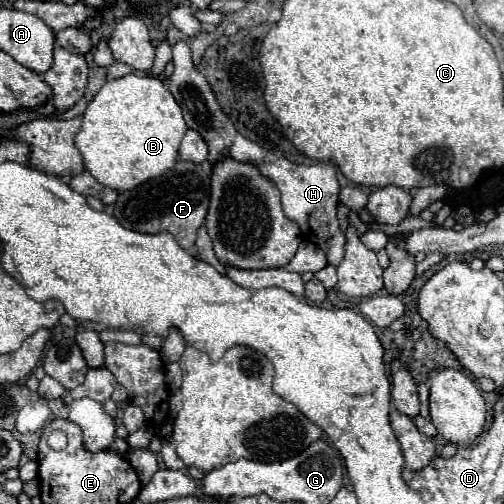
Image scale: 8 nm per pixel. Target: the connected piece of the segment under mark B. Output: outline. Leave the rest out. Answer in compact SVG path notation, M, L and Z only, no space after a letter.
M128 74L124 78L106 80L98 90L82 114L82 128L74 142L86 170L100 184L122 192L168 172L178 160L180 140L186 130L182 108L160 78Z

